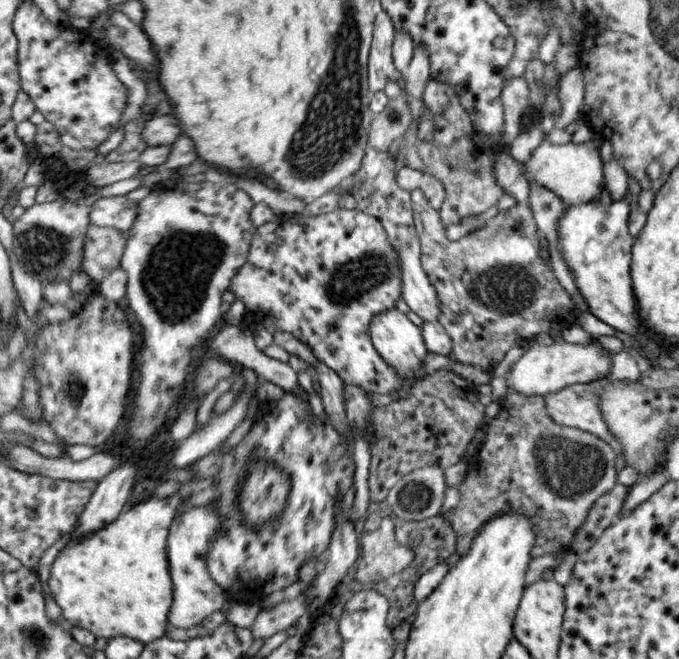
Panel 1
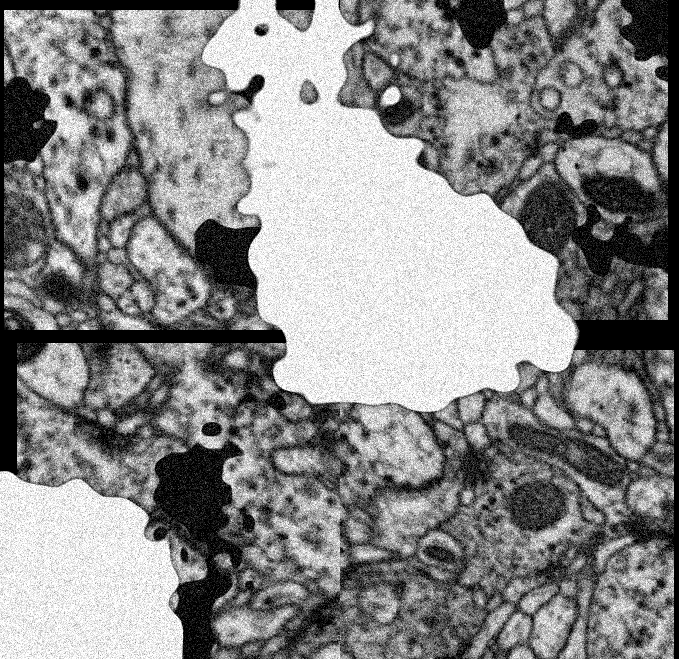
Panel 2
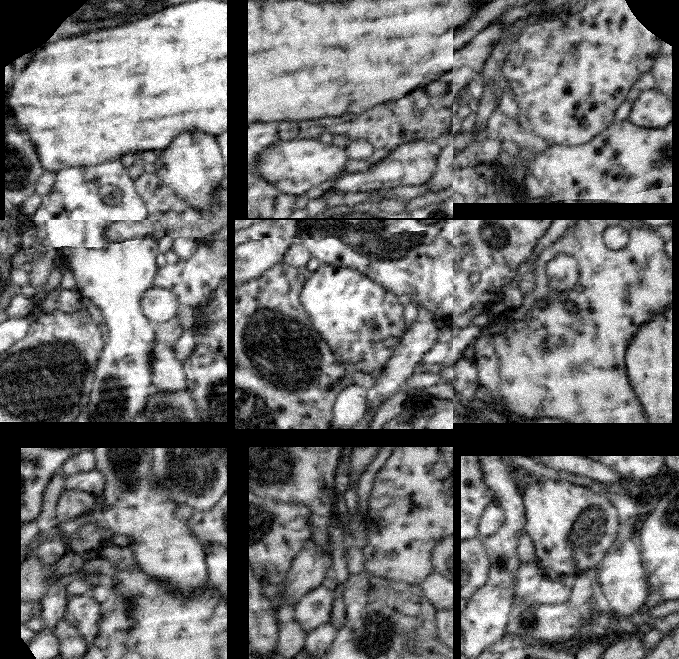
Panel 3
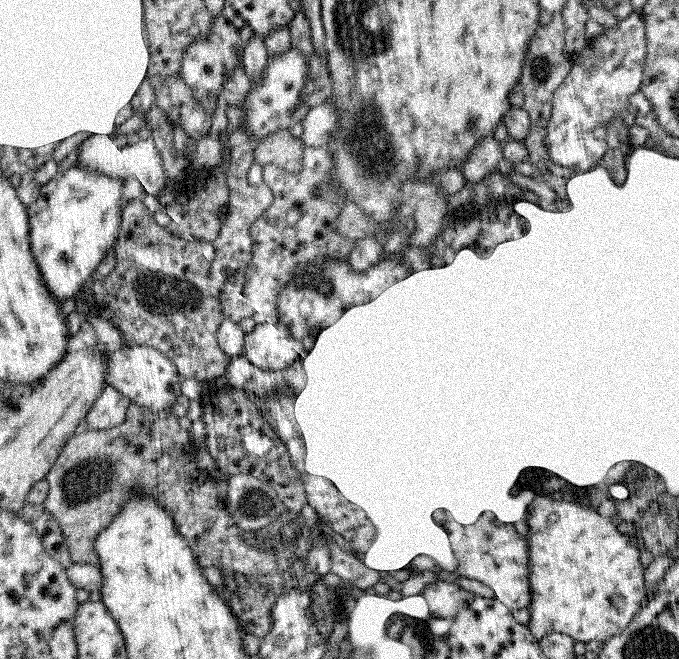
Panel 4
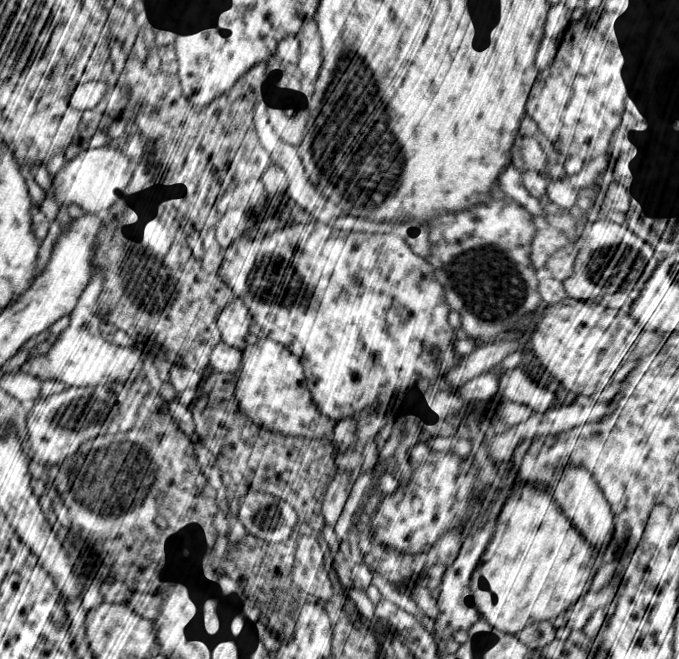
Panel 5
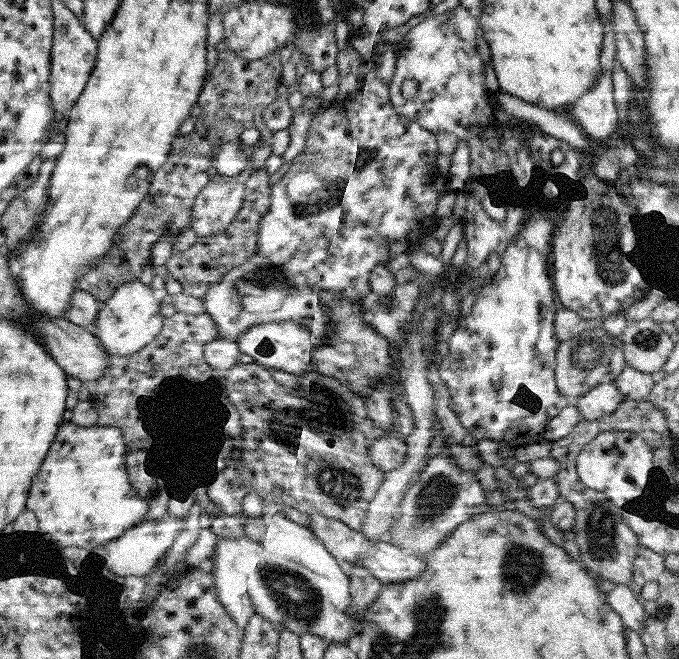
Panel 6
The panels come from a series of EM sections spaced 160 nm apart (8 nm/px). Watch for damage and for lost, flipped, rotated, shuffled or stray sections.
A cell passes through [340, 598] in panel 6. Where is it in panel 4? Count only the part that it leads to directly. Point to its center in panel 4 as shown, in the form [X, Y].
[268, 109]

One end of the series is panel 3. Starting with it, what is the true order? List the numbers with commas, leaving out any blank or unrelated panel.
3, 6, 4, 1, 5, 2

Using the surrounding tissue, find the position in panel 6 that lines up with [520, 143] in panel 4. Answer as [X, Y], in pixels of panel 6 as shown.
[559, 484]

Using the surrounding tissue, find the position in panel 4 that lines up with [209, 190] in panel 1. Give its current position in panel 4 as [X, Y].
[479, 215]

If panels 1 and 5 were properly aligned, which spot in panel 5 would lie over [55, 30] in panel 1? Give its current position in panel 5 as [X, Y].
[606, 24]

